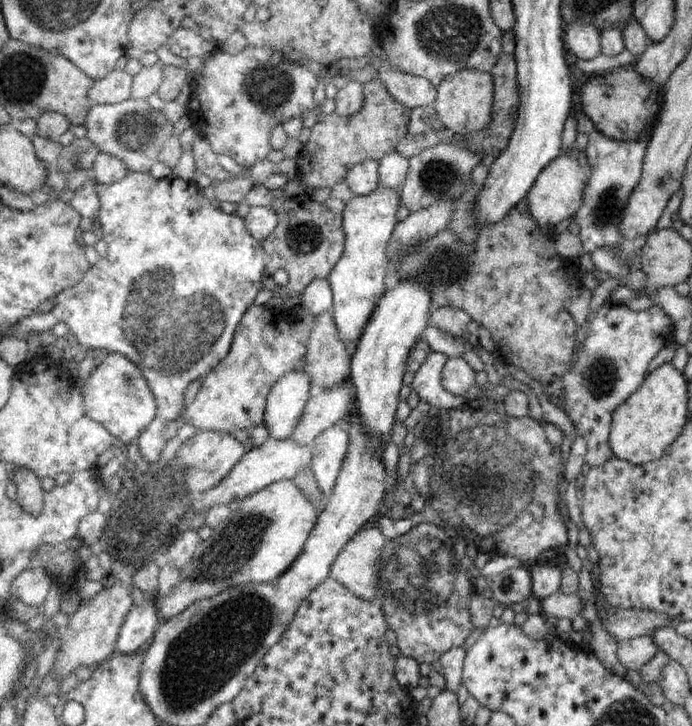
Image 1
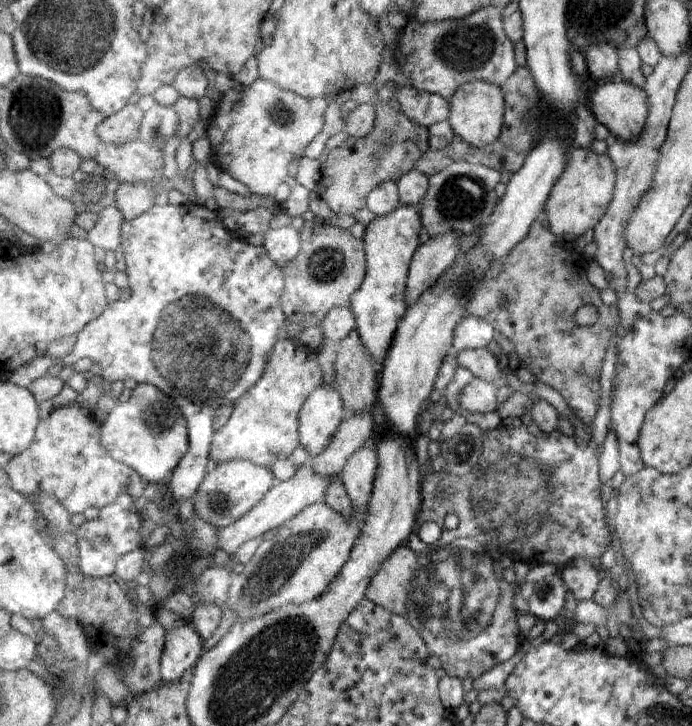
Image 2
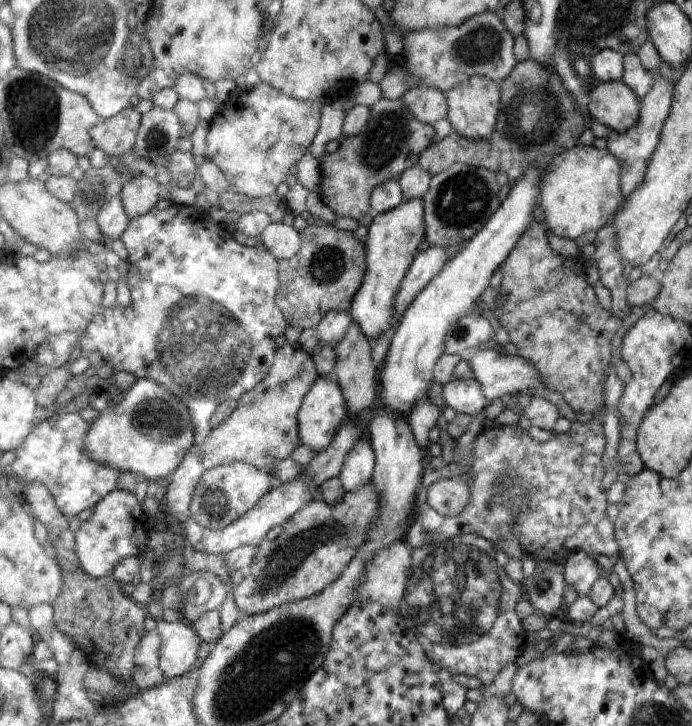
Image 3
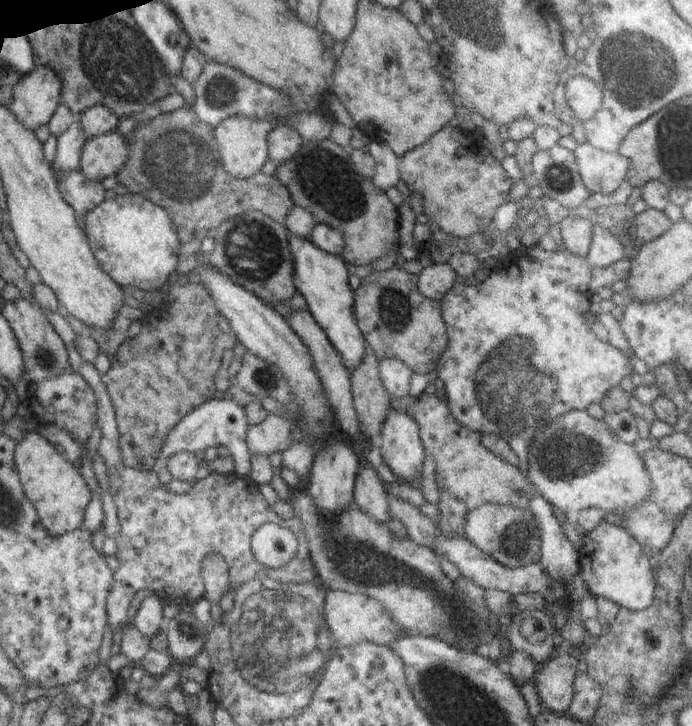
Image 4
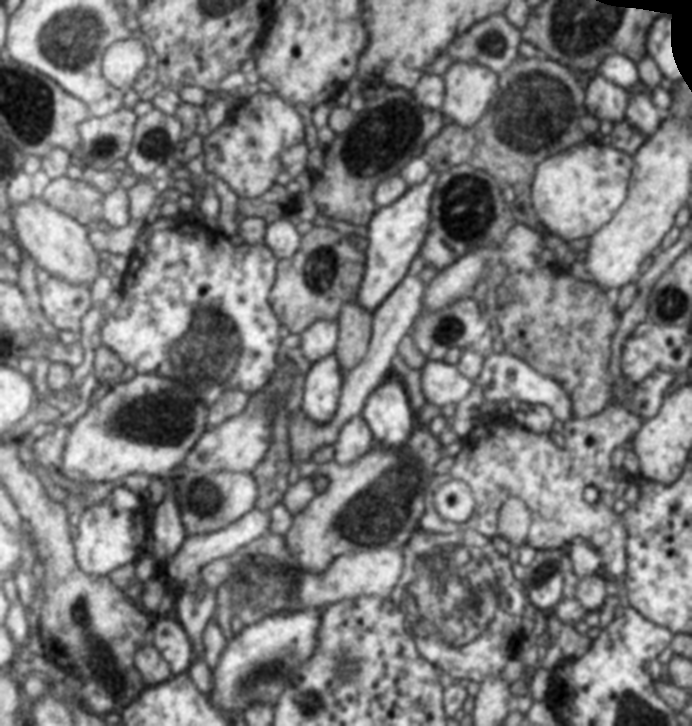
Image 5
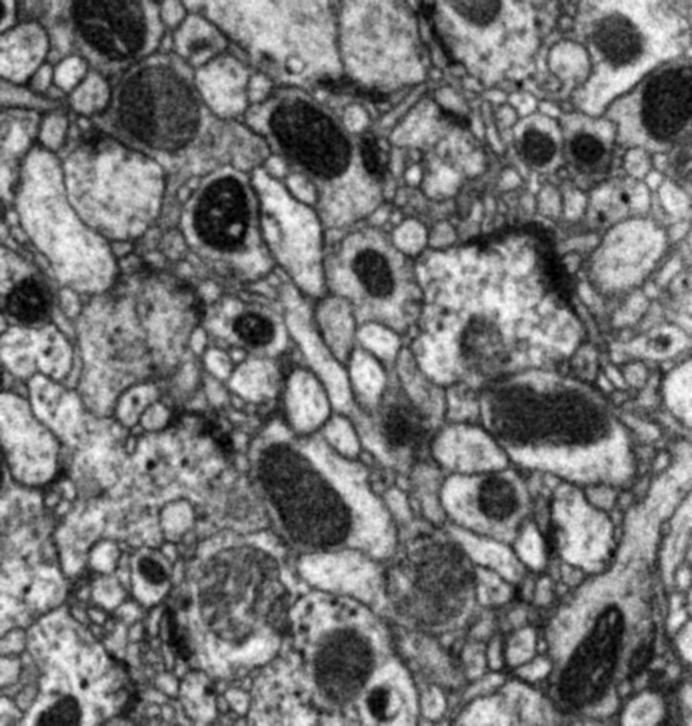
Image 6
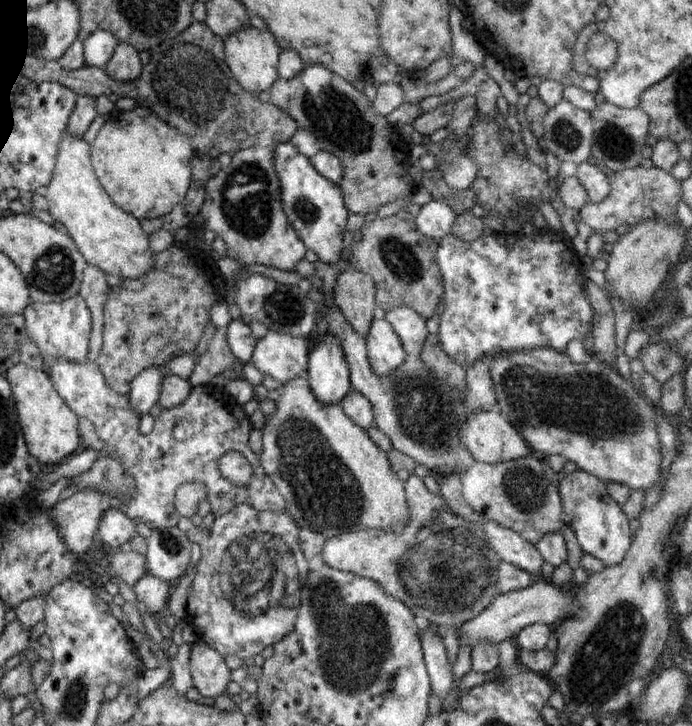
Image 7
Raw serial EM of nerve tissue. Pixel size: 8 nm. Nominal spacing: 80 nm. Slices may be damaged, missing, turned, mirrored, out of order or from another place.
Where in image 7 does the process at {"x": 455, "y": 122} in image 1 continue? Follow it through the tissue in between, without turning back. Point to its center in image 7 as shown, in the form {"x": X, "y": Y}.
{"x": 252, "y": 55}

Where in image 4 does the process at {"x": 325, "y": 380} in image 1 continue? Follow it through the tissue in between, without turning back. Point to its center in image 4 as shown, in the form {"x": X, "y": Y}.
{"x": 372, "y": 402}

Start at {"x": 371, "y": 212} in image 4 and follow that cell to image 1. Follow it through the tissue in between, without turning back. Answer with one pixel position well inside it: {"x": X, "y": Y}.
{"x": 337, "y": 143}

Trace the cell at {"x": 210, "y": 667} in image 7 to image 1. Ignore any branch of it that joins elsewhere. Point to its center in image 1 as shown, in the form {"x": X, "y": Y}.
{"x": 444, "y": 713}

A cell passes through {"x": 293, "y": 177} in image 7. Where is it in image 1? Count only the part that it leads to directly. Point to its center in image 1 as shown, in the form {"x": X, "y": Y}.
{"x": 358, "y": 281}

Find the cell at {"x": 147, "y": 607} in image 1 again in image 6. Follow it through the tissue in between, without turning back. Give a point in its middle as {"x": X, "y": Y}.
{"x": 520, "y": 648}

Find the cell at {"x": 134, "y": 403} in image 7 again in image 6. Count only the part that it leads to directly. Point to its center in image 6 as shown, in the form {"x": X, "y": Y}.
{"x": 128, "y": 411}

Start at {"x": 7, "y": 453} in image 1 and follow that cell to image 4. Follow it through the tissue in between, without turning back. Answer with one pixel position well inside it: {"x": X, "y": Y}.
{"x": 676, "y": 486}

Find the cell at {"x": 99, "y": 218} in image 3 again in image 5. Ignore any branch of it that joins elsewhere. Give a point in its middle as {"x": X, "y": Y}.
{"x": 115, "y": 212}

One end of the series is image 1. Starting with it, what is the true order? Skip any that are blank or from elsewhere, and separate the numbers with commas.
1, 2, 3, 4, 5, 6, 7

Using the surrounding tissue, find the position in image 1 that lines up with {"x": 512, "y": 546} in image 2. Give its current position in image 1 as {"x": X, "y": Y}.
{"x": 476, "y": 530}

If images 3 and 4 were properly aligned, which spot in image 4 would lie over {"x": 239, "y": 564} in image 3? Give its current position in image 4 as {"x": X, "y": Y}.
{"x": 490, "y": 603}

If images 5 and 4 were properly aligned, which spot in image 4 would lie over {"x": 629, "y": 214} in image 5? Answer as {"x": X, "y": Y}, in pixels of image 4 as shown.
{"x": 87, "y": 268}

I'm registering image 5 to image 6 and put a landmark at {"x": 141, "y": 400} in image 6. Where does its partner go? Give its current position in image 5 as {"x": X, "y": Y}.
{"x": 550, "y": 400}

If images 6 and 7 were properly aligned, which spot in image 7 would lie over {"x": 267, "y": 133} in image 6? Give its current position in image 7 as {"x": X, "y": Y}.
{"x": 294, "y": 113}

